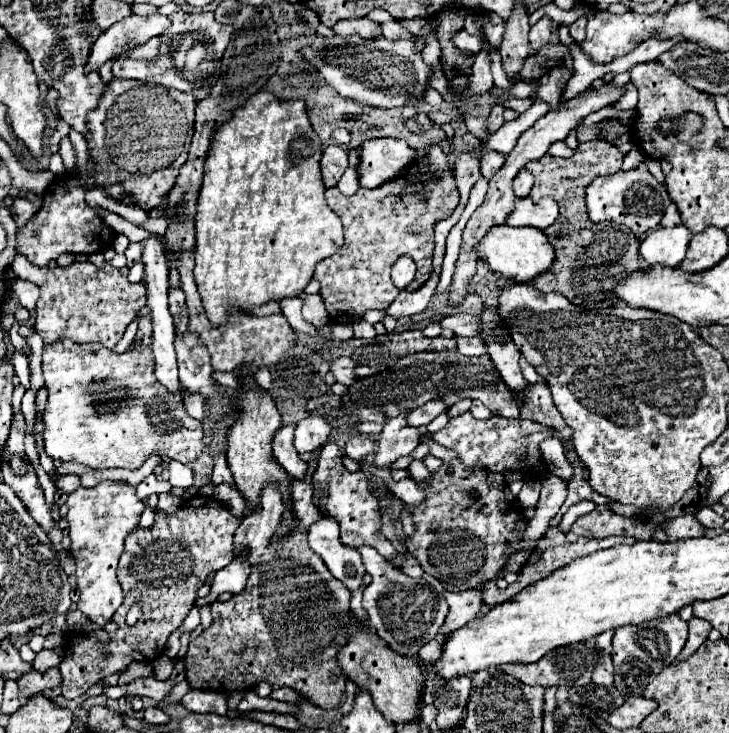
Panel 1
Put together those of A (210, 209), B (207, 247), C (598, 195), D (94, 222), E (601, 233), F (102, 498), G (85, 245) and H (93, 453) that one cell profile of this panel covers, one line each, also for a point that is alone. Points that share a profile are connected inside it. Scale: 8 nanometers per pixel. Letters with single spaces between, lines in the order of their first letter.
A B
C
D G
E
F
H

